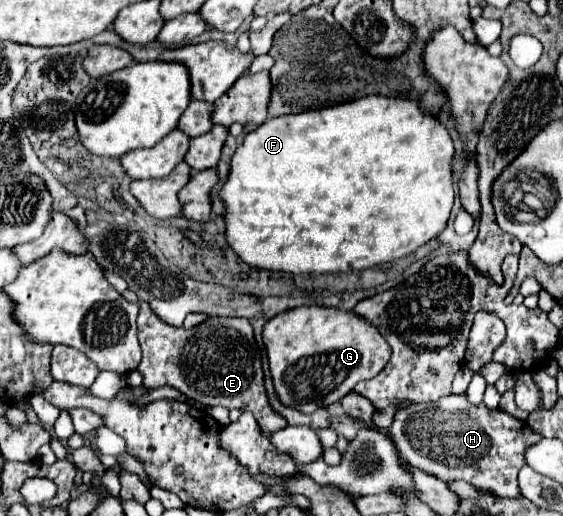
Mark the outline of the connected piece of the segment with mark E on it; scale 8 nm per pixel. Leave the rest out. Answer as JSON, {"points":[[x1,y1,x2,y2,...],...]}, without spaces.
{"points":[[139,301,139,307,141,307,141,311,137,317,137,325,139,325,139,343,143,349,143,359,141,359,141,365,137,367,137,371,143,375,143,385,147,385,147,389,171,385,171,387,177,387,179,391,183,391,183,395,187,395,195,403,201,403,207,407,223,405,227,409,237,407,243,411,251,411,255,415,255,419,259,421,261,429,267,433,273,433,273,431,287,427,287,421,279,413,275,413,269,405,267,391,263,385,261,349,257,347,257,343,253,339,253,327,247,319,209,317,201,325,195,325,191,329,183,329,183,327,173,327,173,325,161,321,153,313,149,303]]}

